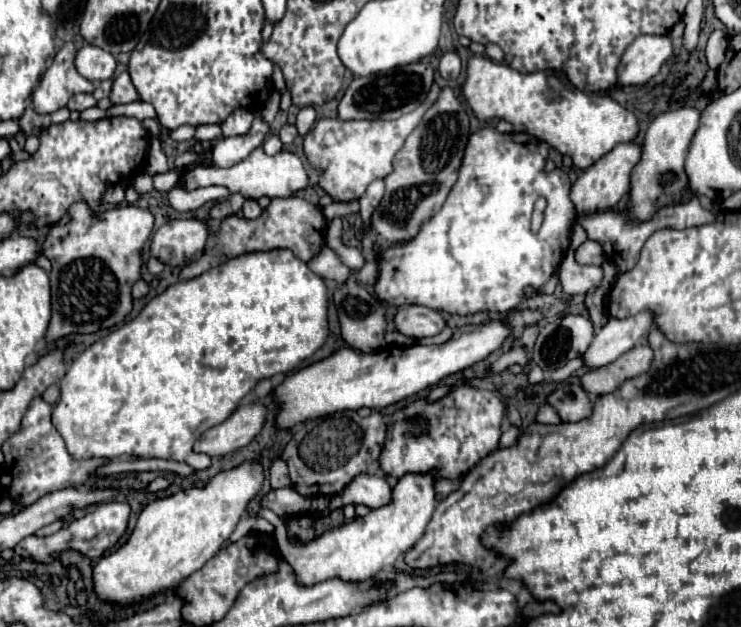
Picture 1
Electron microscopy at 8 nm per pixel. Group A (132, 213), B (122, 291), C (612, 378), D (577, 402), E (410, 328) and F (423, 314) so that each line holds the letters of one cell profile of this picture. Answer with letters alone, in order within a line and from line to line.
A B
C
D
E F

